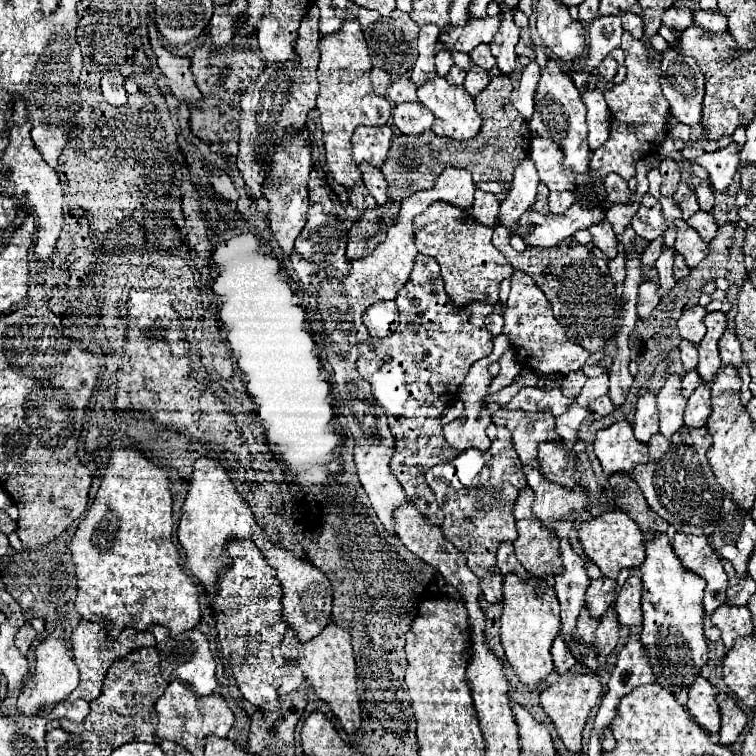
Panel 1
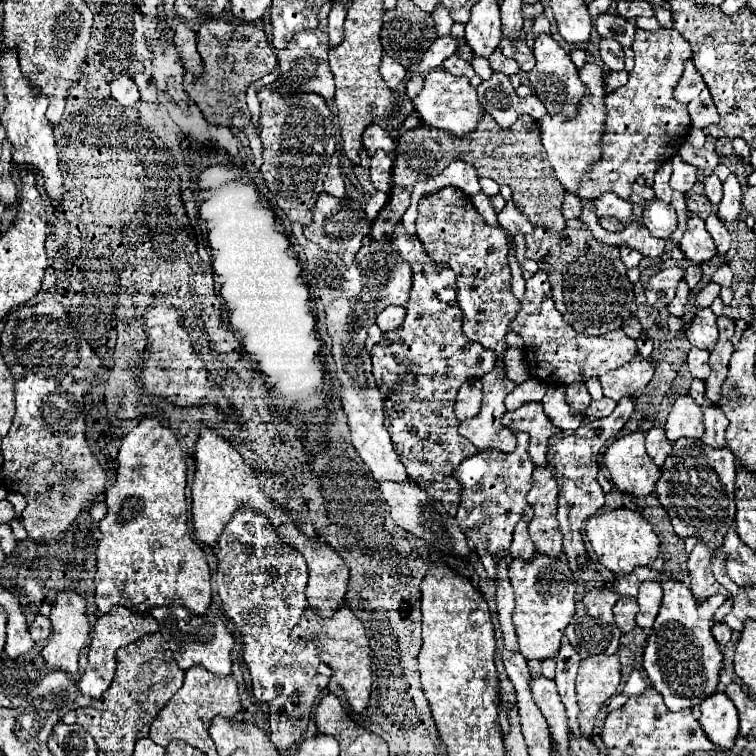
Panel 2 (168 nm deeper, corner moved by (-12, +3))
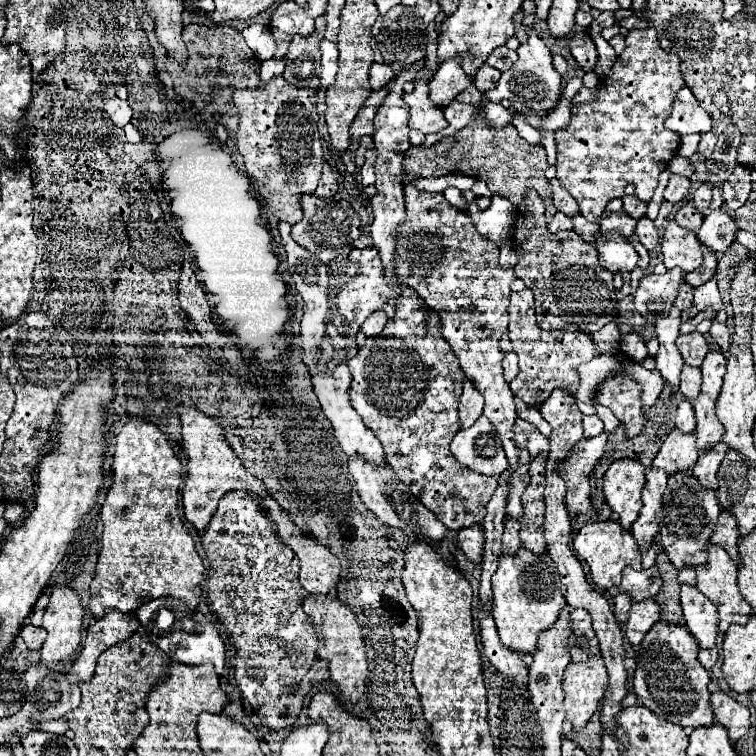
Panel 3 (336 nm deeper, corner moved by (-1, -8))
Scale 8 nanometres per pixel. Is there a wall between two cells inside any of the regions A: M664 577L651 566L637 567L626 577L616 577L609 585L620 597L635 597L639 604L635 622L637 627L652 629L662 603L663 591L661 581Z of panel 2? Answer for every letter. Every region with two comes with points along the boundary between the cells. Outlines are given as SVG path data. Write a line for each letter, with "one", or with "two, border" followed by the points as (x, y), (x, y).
A: two, border (660, 582), (654, 580), (643, 581), (638, 586), (635, 596)

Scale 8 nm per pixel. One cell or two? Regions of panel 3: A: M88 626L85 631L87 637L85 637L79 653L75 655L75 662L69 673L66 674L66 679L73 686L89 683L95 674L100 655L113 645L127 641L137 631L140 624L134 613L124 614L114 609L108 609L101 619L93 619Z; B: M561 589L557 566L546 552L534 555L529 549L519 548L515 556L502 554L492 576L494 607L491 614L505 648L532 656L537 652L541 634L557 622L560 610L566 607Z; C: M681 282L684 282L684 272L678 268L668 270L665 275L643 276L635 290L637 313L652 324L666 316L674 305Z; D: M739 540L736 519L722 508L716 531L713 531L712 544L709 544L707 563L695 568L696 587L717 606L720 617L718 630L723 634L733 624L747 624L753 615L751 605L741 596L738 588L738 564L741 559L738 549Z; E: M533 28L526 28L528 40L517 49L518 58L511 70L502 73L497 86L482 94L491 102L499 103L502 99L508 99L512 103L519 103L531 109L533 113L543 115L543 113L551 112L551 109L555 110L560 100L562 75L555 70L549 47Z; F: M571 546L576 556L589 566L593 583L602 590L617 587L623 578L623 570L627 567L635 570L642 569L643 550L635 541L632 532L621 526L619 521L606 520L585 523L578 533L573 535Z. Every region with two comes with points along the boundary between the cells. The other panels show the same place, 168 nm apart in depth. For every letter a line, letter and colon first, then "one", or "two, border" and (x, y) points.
A: one
B: one
C: one
D: two, border (712, 544), (720, 546), (737, 564)
E: one
F: one

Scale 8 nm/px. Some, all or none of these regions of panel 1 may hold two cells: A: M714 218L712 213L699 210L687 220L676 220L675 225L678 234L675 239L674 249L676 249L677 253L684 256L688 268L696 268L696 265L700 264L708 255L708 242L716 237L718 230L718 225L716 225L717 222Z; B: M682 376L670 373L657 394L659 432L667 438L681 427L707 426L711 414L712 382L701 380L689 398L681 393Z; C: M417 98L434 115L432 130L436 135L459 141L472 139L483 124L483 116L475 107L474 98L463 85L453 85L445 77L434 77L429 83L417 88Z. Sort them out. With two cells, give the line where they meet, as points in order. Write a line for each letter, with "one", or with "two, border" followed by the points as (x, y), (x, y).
A: two, border (687, 220), (696, 232), (707, 242)
B: two, border (687, 398), (682, 413), (685, 425)
C: one

